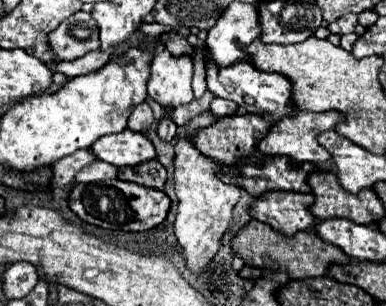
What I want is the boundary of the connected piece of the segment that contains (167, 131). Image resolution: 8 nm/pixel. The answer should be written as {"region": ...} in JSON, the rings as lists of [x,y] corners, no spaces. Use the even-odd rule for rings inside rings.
{"region":[[[165,116],[165,118],[161,120],[159,128],[157,128],[157,134],[159,134],[159,138],[161,138],[161,140],[171,142],[171,140],[173,140],[173,136],[175,136],[175,130],[177,130],[177,126],[175,126],[173,122],[169,122],[169,118]]]}

